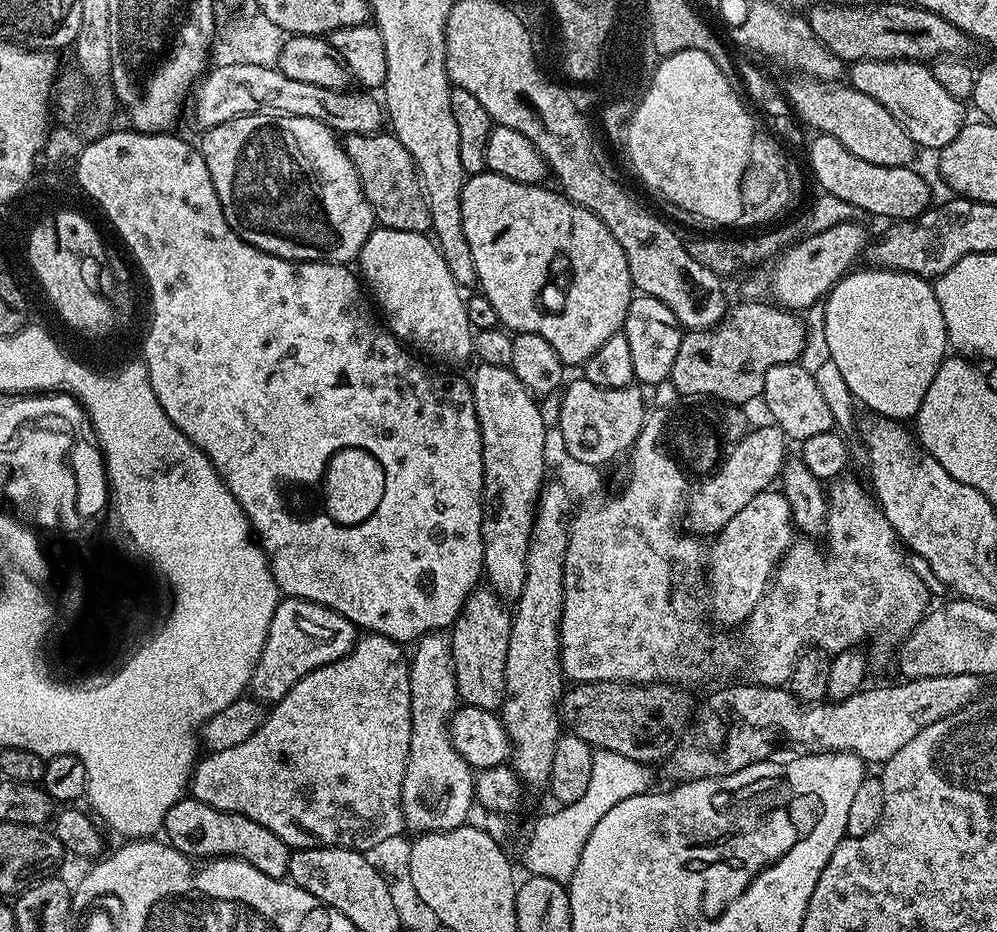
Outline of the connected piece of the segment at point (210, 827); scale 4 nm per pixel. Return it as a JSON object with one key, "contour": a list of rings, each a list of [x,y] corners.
{"contour":[[[195,798],[179,800],[164,819],[162,829],[167,843],[177,848],[182,854],[193,858],[215,858],[231,856],[237,860],[245,860],[254,870],[262,870],[262,874],[284,878],[288,876],[288,867],[293,849],[289,848],[278,834],[266,830],[266,826],[258,826],[250,818],[237,812],[223,812],[206,802]]]}

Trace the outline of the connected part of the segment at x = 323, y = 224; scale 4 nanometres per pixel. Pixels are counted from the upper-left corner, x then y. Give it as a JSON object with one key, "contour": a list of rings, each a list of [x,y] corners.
{"contour":[[[250,114],[242,118],[234,118],[230,122],[222,122],[222,126],[214,126],[203,133],[204,141],[198,144],[200,153],[204,155],[206,170],[210,170],[210,178],[214,182],[214,190],[220,199],[222,210],[226,214],[226,222],[230,222],[233,230],[250,246],[287,260],[328,260],[332,264],[351,265],[359,257],[362,246],[374,227],[374,217],[370,202],[364,197],[360,179],[356,173],[354,162],[346,154],[341,137],[332,129],[314,118],[298,118],[297,116],[278,116],[266,122],[262,114]]]}

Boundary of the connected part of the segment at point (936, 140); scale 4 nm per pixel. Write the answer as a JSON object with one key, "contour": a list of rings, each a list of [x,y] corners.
{"contour":[[[857,60],[851,65],[851,87],[862,94],[882,102],[894,118],[910,134],[910,138],[921,149],[939,150],[958,138],[958,130],[966,123],[965,105],[959,100],[950,98],[941,84],[934,79],[931,67],[919,60]]]}

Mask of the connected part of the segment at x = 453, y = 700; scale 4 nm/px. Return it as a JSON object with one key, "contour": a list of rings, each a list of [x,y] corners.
{"contour":[[[429,632],[427,636],[420,637],[415,648],[416,653],[411,653],[408,665],[412,733],[410,754],[406,762],[406,778],[402,778],[402,814],[405,825],[409,829],[413,828],[413,833],[445,832],[451,828],[463,828],[469,823],[468,815],[472,812],[472,804],[474,808],[476,781],[474,769],[468,765],[466,758],[462,758],[462,754],[458,754],[452,741],[450,725],[458,707],[458,697],[449,637],[440,632]]]}

